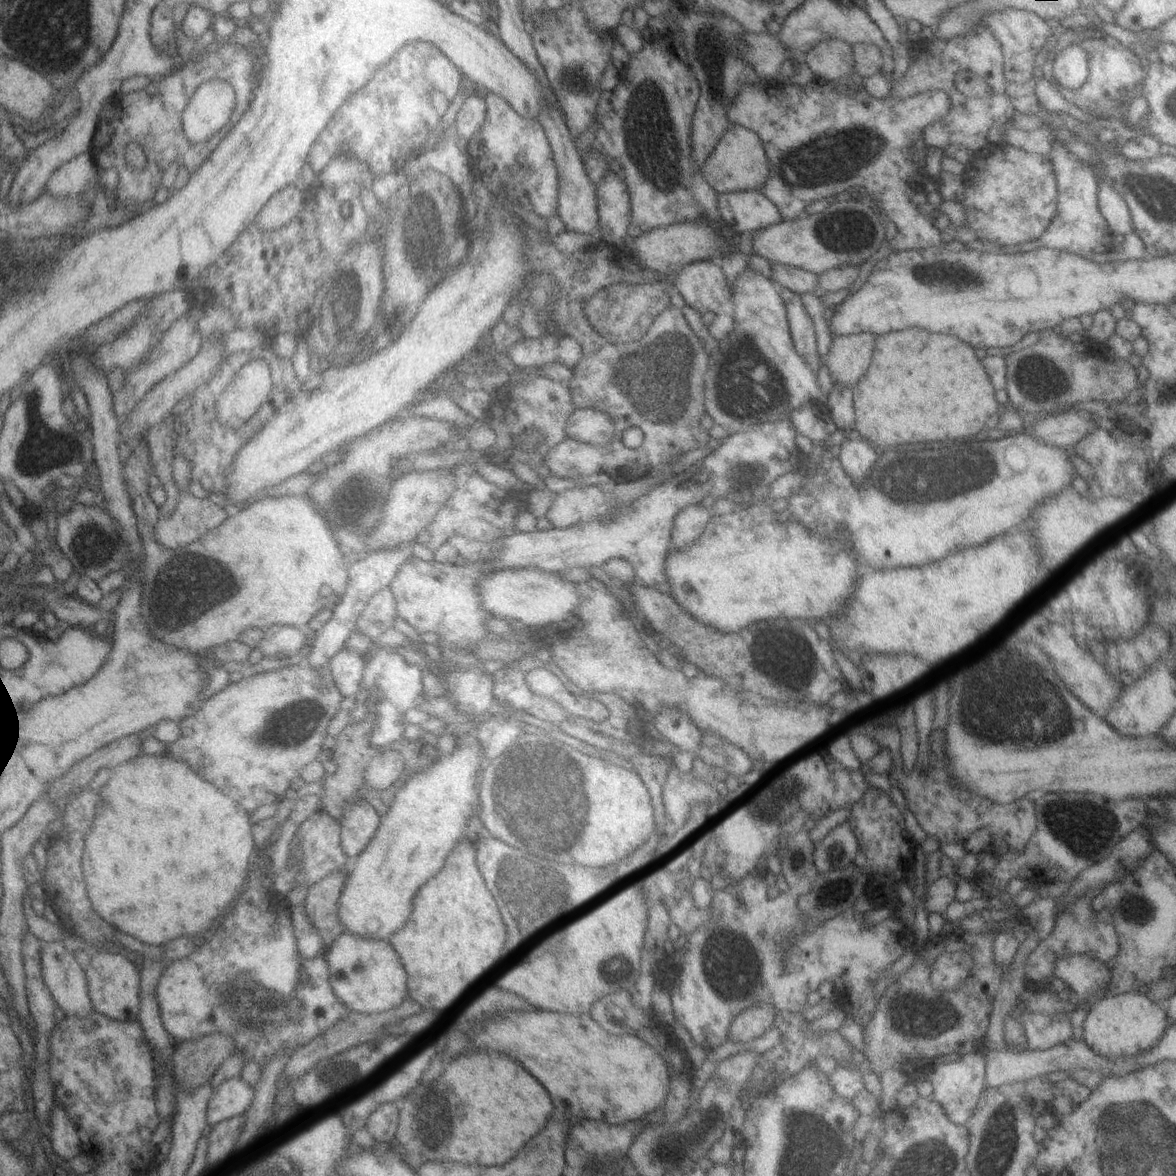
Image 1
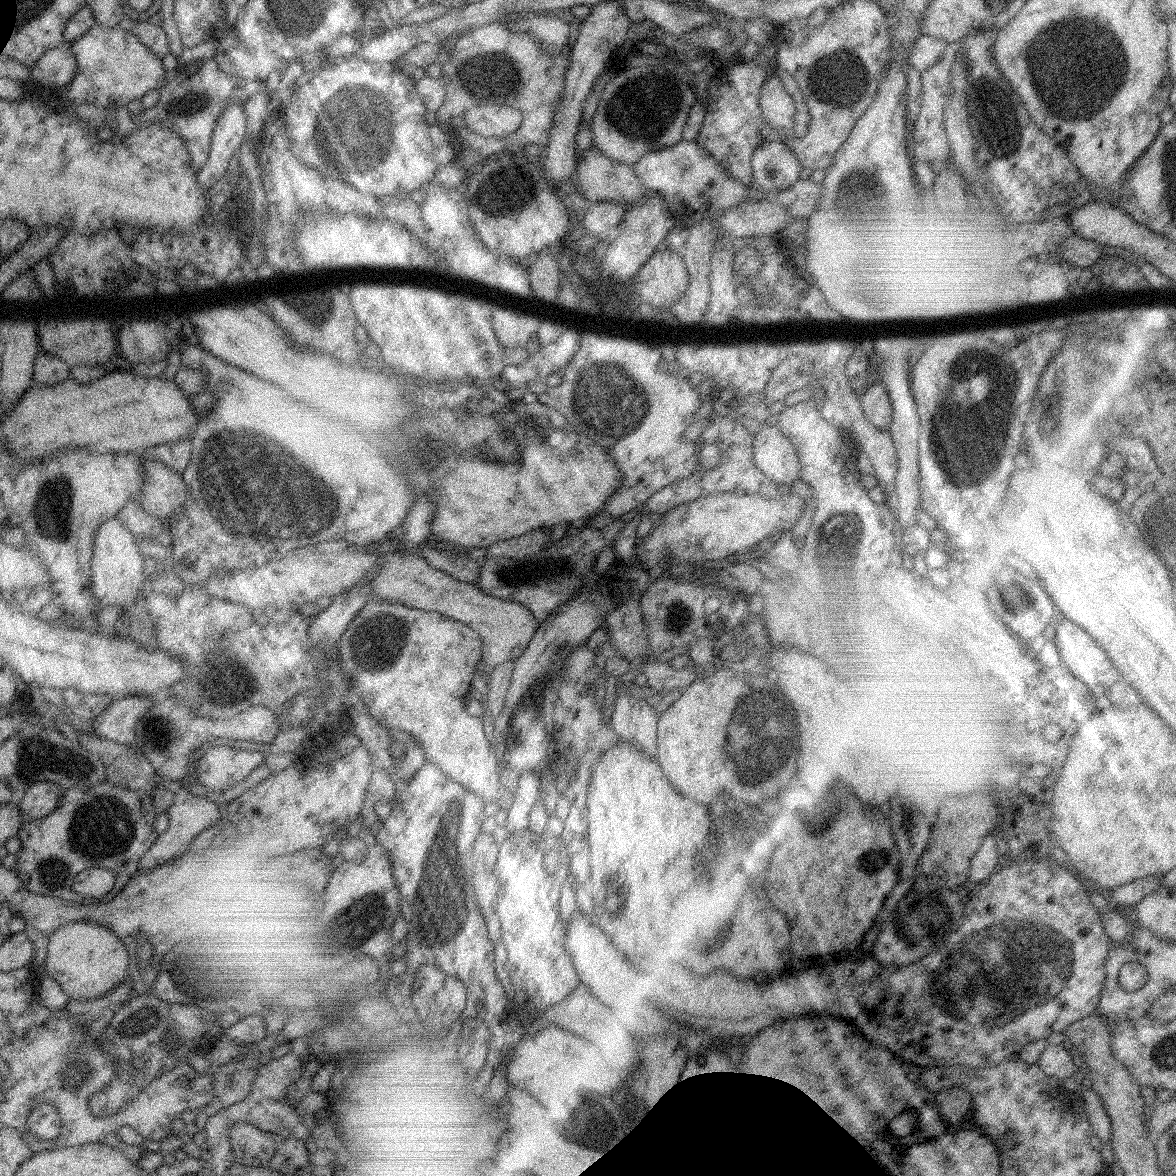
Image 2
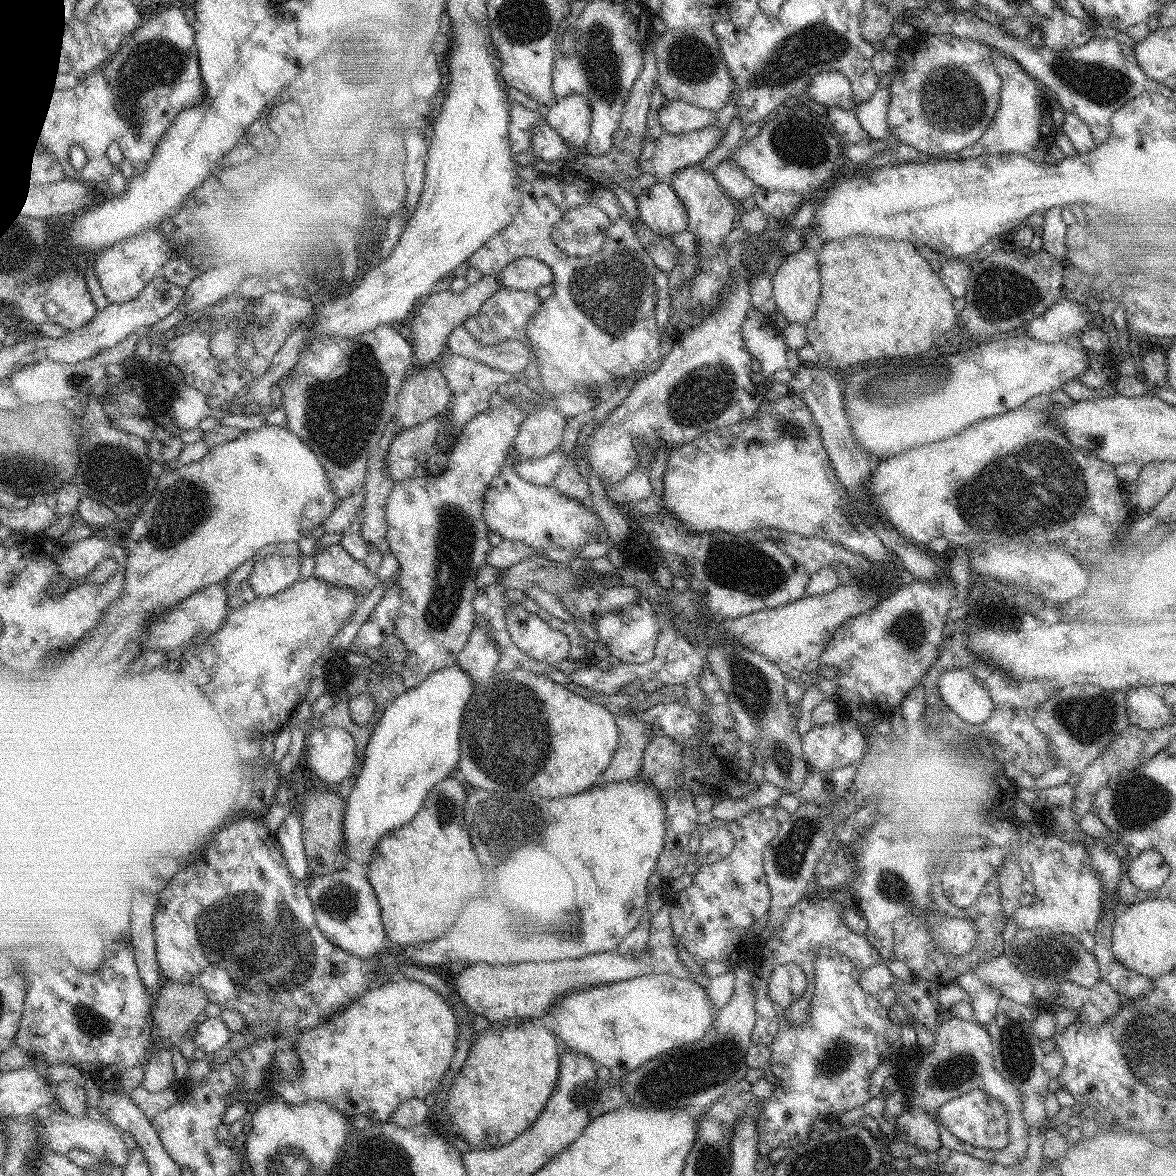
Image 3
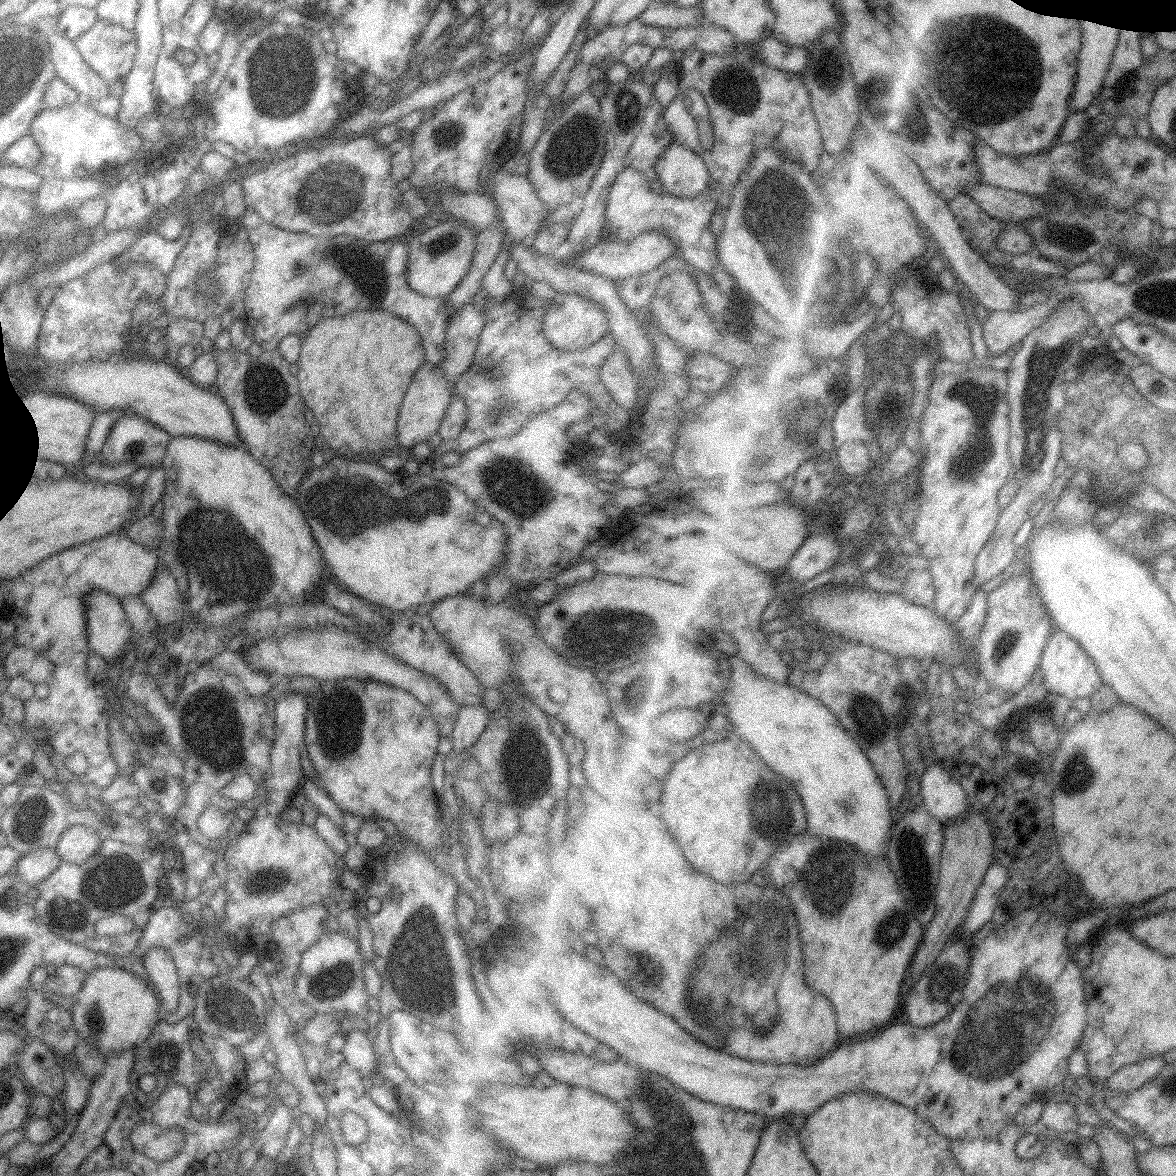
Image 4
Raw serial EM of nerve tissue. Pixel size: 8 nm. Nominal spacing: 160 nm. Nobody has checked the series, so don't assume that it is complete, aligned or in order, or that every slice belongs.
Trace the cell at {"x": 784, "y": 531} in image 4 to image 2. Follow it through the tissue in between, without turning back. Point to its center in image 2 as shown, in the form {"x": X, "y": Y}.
{"x": 773, "y": 456}

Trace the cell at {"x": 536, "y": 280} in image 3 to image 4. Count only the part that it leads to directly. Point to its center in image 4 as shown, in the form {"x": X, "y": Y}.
{"x": 708, "y": 374}

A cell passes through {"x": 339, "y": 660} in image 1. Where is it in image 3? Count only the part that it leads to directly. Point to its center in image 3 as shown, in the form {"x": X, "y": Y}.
{"x": 333, "y": 565}

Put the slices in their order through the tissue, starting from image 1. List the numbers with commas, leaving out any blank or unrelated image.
1, 3, 2, 4

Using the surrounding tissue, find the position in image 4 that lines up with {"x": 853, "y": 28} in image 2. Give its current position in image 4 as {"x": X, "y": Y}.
{"x": 741, "y": 36}

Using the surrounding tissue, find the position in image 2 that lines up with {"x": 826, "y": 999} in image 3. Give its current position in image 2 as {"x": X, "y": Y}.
{"x": 436, "y": 1047}

